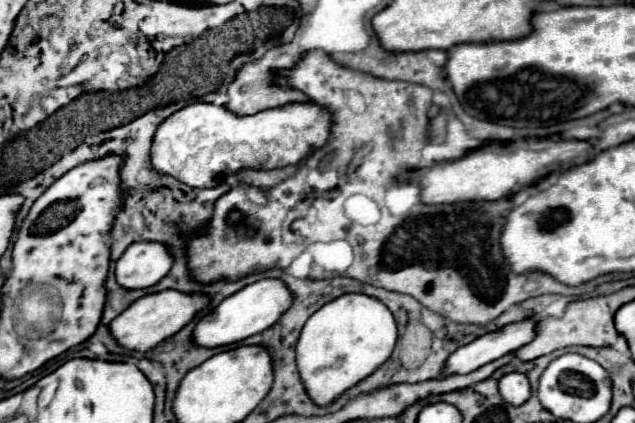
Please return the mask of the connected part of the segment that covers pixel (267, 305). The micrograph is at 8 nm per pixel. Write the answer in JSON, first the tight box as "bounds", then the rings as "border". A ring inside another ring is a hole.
{"bounds":[193,278,295,348],"border":[[[263,278],[259,282],[253,282],[245,288],[241,288],[233,296],[225,298],[217,308],[213,308],[207,316],[203,316],[195,326],[193,340],[197,346],[205,346],[205,348],[241,342],[249,336],[273,326],[291,308],[293,300],[295,300],[295,296],[283,280]]]}

